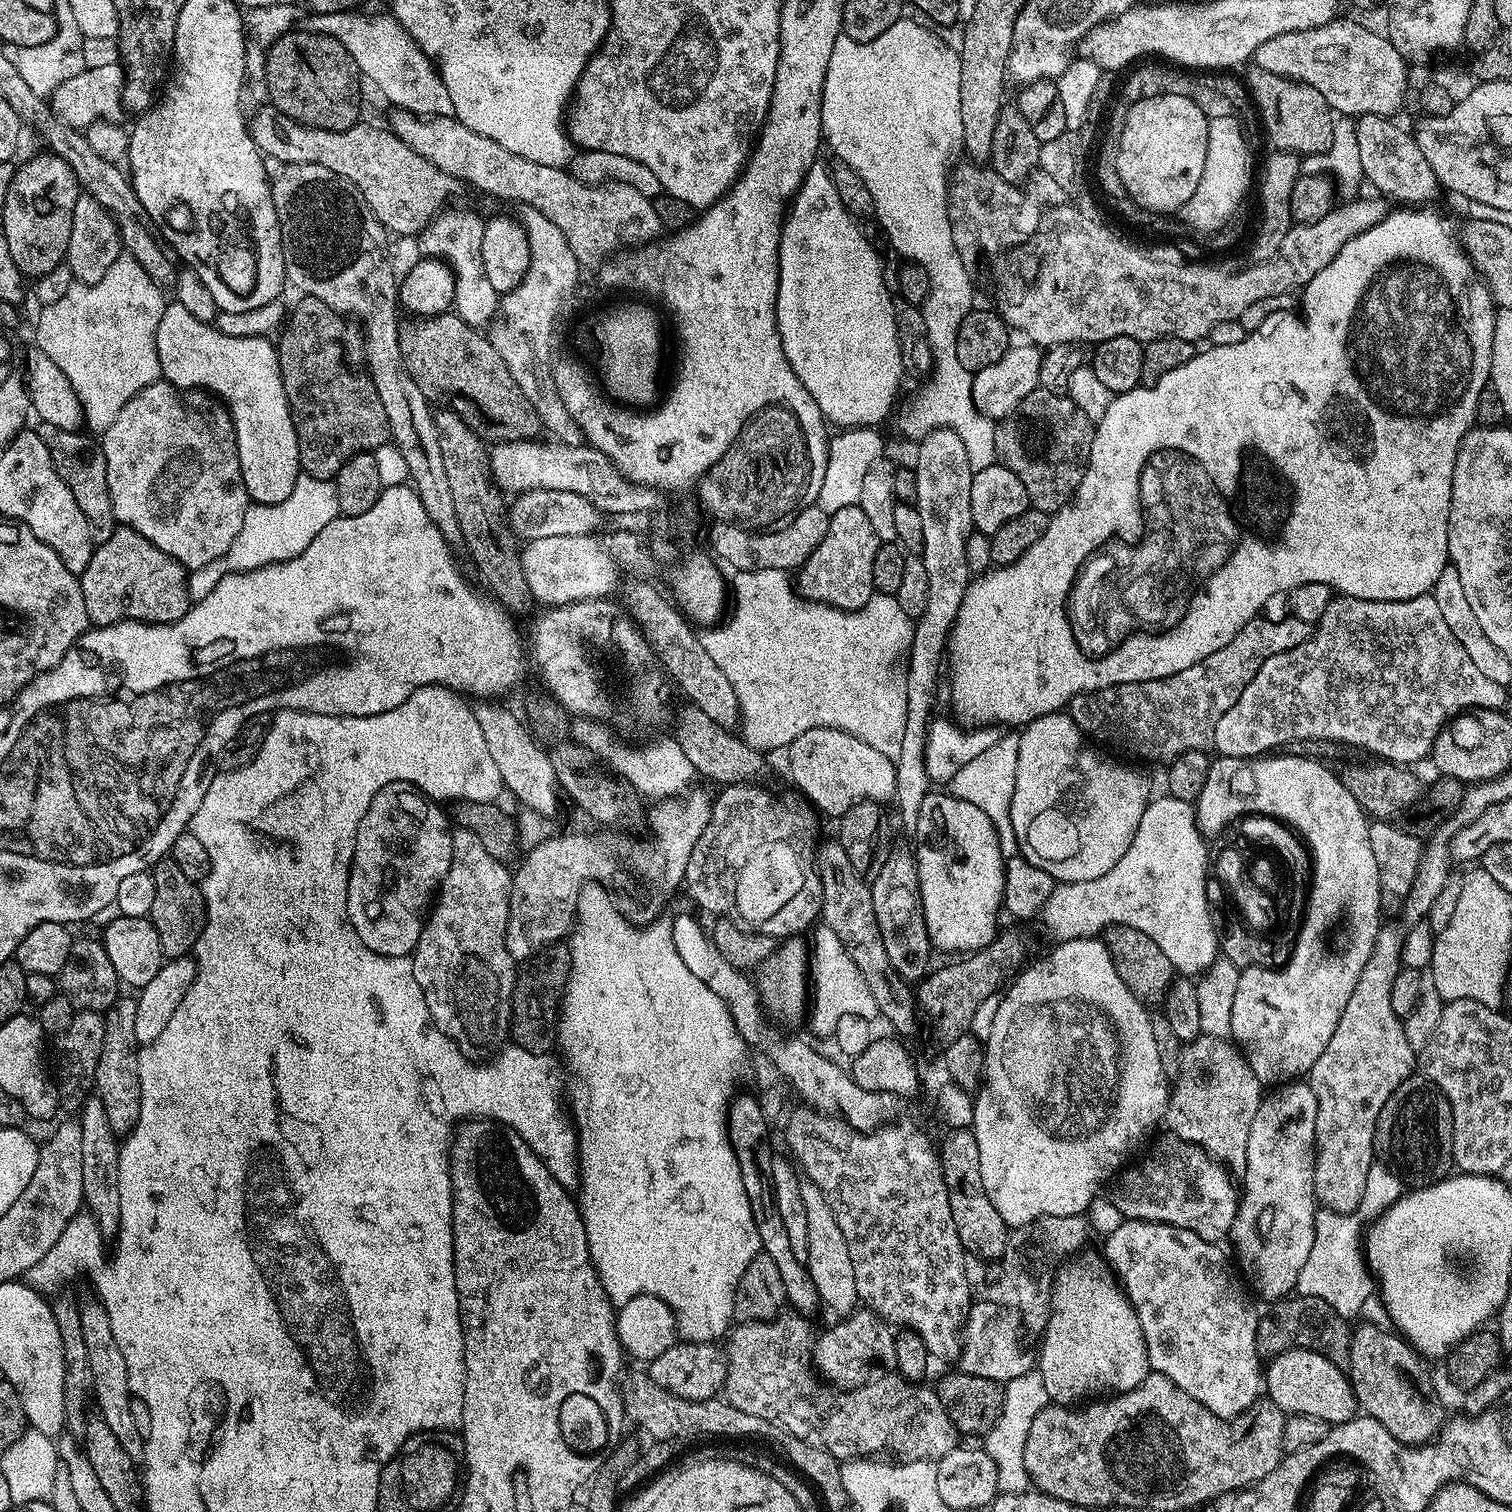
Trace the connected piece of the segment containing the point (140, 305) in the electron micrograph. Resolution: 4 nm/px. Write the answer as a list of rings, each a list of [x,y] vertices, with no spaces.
[[[121,254],[114,262],[114,266],[110,266],[110,270],[106,270],[106,274],[97,284],[85,286],[79,282],[73,283],[72,288],[66,291],[66,294],[63,295],[58,302],[54,302],[53,305],[46,305],[39,309],[40,317],[36,320],[35,347],[42,354],[46,354],[46,358],[50,358],[50,362],[54,362],[54,366],[58,366],[58,370],[62,370],[62,374],[66,374],[70,386],[76,392],[76,397],[80,399],[80,405],[83,408],[83,423],[86,425],[89,433],[96,434],[109,428],[114,422],[114,418],[118,418],[122,406],[126,406],[126,402],[130,402],[130,398],[134,398],[134,394],[138,394],[146,386],[155,384],[161,379],[158,350],[156,349],[156,335],[158,334],[158,322],[162,322],[166,297],[160,293],[159,286],[156,285],[152,279],[154,279],[153,273],[146,271],[138,263],[135,255]]]

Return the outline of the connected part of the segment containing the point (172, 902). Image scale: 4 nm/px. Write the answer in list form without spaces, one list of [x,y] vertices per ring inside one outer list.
[[[159,860],[151,869],[156,883],[154,906],[150,906],[150,919],[162,942],[162,954],[168,960],[183,960],[195,949],[204,929],[204,893],[197,881],[186,878],[181,868],[171,860]]]

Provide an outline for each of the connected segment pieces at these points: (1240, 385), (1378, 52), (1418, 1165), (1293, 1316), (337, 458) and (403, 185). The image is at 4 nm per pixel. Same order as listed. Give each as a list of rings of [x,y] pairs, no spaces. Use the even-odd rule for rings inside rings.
[[[1404,206],[1404,207],[1401,207],[1401,208],[1400,208],[1400,209],[1399,209],[1399,210],[1400,210],[1400,211],[1401,211],[1401,212],[1396,212],[1396,210],[1392,210],[1392,211],[1389,211],[1389,213],[1388,213],[1388,215],[1386,215],[1386,216],[1384,216],[1384,217],[1383,217],[1383,218],[1382,218],[1382,222],[1378,222],[1378,223],[1377,223],[1377,224],[1375,224],[1375,225],[1374,225],[1374,226],[1370,226],[1370,230],[1366,230],[1366,231],[1365,231],[1365,232],[1363,232],[1363,233],[1362,233],[1362,234],[1358,234],[1358,235],[1357,235],[1357,236],[1355,236],[1355,237],[1354,237],[1354,238],[1350,238],[1350,242],[1346,242],[1346,246],[1342,246],[1342,250],[1338,250],[1338,254],[1337,254],[1337,255],[1336,255],[1336,256],[1335,256],[1335,257],[1334,257],[1334,258],[1333,258],[1333,259],[1332,259],[1332,261],[1330,261],[1330,263],[1328,263],[1328,265],[1326,265],[1326,267],[1324,267],[1324,268],[1323,268],[1323,269],[1322,269],[1322,270],[1318,270],[1318,274],[1314,274],[1314,278],[1313,278],[1313,279],[1312,279],[1312,280],[1311,280],[1311,282],[1310,282],[1310,283],[1309,283],[1309,284],[1306,284],[1306,285],[1304,285],[1304,287],[1303,287],[1303,289],[1302,289],[1302,295],[1304,295],[1304,320],[1303,320],[1303,318],[1302,318],[1302,317],[1300,317],[1300,316],[1295,316],[1295,314],[1294,314],[1294,313],[1292,313],[1292,310],[1285,310],[1285,311],[1282,311],[1282,312],[1275,312],[1275,313],[1274,313],[1274,314],[1270,314],[1270,318],[1266,318],[1266,322],[1262,322],[1262,326],[1258,326],[1258,327],[1257,327],[1257,328],[1255,328],[1255,330],[1253,330],[1253,332],[1250,332],[1250,333],[1247,333],[1247,334],[1246,334],[1246,335],[1245,335],[1245,336],[1244,336],[1244,337],[1243,337],[1243,338],[1242,338],[1242,342],[1238,342],[1238,343],[1236,343],[1236,344],[1235,344],[1235,345],[1234,345],[1234,346],[1208,346],[1208,347],[1205,347],[1205,348],[1206,348],[1206,350],[1205,350],[1205,352],[1204,352],[1204,349],[1203,349],[1203,350],[1200,350],[1200,351],[1197,351],[1197,353],[1196,353],[1196,356],[1195,356],[1195,357],[1194,357],[1194,358],[1190,358],[1190,362],[1188,362],[1188,363],[1187,363],[1187,364],[1186,364],[1186,366],[1178,366],[1178,370],[1170,370],[1170,371],[1169,371],[1169,372],[1167,372],[1167,373],[1166,373],[1166,374],[1162,374],[1162,378],[1158,378],[1158,379],[1157,379],[1157,380],[1156,380],[1156,383],[1155,383],[1155,384],[1153,384],[1153,385],[1151,385],[1151,386],[1141,386],[1141,387],[1139,387],[1139,388],[1131,388],[1131,390],[1130,390],[1130,391],[1129,391],[1129,392],[1122,392],[1122,393],[1119,393],[1119,394],[1116,394],[1116,395],[1113,395],[1113,397],[1112,397],[1112,401],[1111,401],[1111,402],[1110,402],[1110,406],[1109,406],[1109,407],[1108,407],[1108,409],[1107,409],[1107,410],[1106,410],[1106,414],[1105,414],[1105,415],[1104,415],[1104,416],[1103,416],[1103,417],[1102,417],[1102,419],[1101,419],[1101,420],[1100,420],[1100,421],[1098,421],[1098,423],[1097,423],[1097,424],[1096,424],[1096,425],[1095,425],[1095,428],[1094,428],[1094,435],[1093,435],[1093,437],[1092,437],[1092,449],[1091,449],[1091,450],[1090,450],[1090,458],[1089,458],[1089,459],[1088,459],[1088,469],[1086,469],[1086,471],[1085,471],[1085,472],[1084,472],[1084,477],[1083,477],[1083,478],[1082,478],[1082,482],[1081,482],[1081,483],[1080,483],[1080,485],[1079,485],[1079,486],[1078,486],[1078,490],[1077,490],[1077,491],[1076,491],[1076,492],[1075,492],[1075,494],[1073,494],[1073,495],[1072,495],[1072,498],[1071,498],[1071,500],[1069,500],[1069,502],[1068,502],[1068,504],[1067,504],[1067,505],[1066,505],[1066,506],[1065,506],[1065,507],[1064,507],[1064,508],[1062,508],[1062,509],[1060,509],[1060,511],[1059,511],[1059,512],[1057,512],[1057,513],[1055,513],[1055,515],[1053,515],[1053,516],[1052,516],[1052,517],[1051,517],[1051,519],[1049,519],[1049,521],[1048,521],[1048,529],[1047,529],[1047,530],[1046,530],[1046,534],[1042,534],[1042,538],[1040,538],[1040,539],[1039,539],[1039,540],[1038,540],[1038,542],[1034,542],[1034,546],[1032,546],[1032,547],[1031,547],[1031,548],[1030,548],[1030,550],[1026,550],[1026,554],[1022,554],[1022,558],[1018,558],[1018,562],[1014,562],[1014,563],[1013,563],[1013,564],[1002,564],[1002,565],[999,565],[999,566],[996,566],[996,567],[993,567],[993,568],[992,568],[992,569],[991,569],[991,570],[989,570],[989,571],[987,571],[987,572],[985,572],[985,573],[984,573],[984,574],[983,574],[983,575],[977,575],[977,576],[976,576],[976,577],[975,577],[975,579],[973,579],[973,580],[972,580],[972,581],[971,581],[971,583],[969,583],[969,586],[968,586],[968,589],[967,589],[967,590],[966,590],[966,594],[965,594],[965,595],[964,595],[964,597],[963,597],[963,598],[962,598],[962,604],[961,604],[961,606],[960,606],[960,609],[959,609],[959,610],[958,610],[958,614],[957,614],[957,615],[956,615],[956,620],[955,620],[955,621],[954,621],[954,623],[952,623],[952,635],[951,635],[951,636],[949,636],[949,638],[948,638],[948,646],[947,646],[947,649],[946,649],[946,676],[947,676],[947,679],[948,679],[948,676],[949,676],[949,678],[950,678],[950,679],[952,679],[952,708],[953,708],[953,710],[954,710],[954,711],[956,711],[956,712],[957,712],[957,714],[958,714],[958,715],[960,715],[960,716],[964,716],[964,717],[966,717],[966,718],[974,718],[974,719],[976,719],[976,722],[983,722],[983,723],[986,723],[986,724],[989,724],[989,725],[992,725],[992,726],[1005,726],[1005,725],[1004,725],[1004,724],[1017,724],[1017,726],[1023,726],[1023,725],[1025,725],[1025,724],[1029,724],[1029,722],[1031,722],[1031,720],[1036,720],[1036,719],[1038,719],[1038,717],[1040,717],[1040,716],[1045,716],[1045,715],[1046,715],[1046,714],[1050,714],[1050,713],[1051,713],[1051,712],[1058,712],[1058,711],[1061,711],[1061,710],[1064,710],[1064,709],[1067,709],[1067,706],[1068,706],[1068,704],[1069,704],[1069,703],[1070,703],[1070,702],[1071,702],[1071,701],[1072,701],[1072,699],[1074,699],[1074,697],[1076,697],[1076,695],[1078,695],[1078,694],[1079,694],[1079,692],[1097,692],[1097,691],[1098,691],[1098,690],[1099,690],[1099,688],[1109,688],[1109,687],[1110,687],[1110,686],[1114,686],[1114,685],[1115,685],[1115,684],[1129,684],[1129,683],[1130,683],[1130,682],[1150,682],[1150,681],[1151,681],[1151,680],[1161,680],[1161,679],[1162,679],[1162,678],[1170,678],[1170,677],[1171,677],[1171,676],[1173,676],[1173,675],[1174,675],[1174,674],[1182,674],[1182,670],[1190,670],[1190,666],[1194,666],[1194,665],[1195,665],[1195,664],[1197,664],[1197,663],[1198,663],[1198,662],[1202,662],[1202,661],[1203,661],[1203,660],[1205,660],[1205,659],[1206,659],[1206,658],[1210,658],[1210,654],[1214,654],[1214,650],[1222,650],[1222,646],[1226,646],[1226,642],[1230,642],[1230,638],[1234,638],[1234,634],[1238,634],[1238,630],[1242,630],[1242,626],[1246,626],[1246,622],[1250,622],[1250,621],[1251,621],[1251,620],[1254,620],[1254,619],[1257,619],[1257,617],[1259,617],[1259,616],[1260,616],[1260,615],[1261,615],[1261,613],[1263,613],[1263,612],[1260,612],[1260,611],[1262,611],[1262,610],[1263,610],[1263,608],[1264,608],[1264,603],[1266,603],[1266,602],[1267,602],[1267,600],[1268,600],[1268,599],[1270,599],[1270,598],[1271,598],[1271,596],[1276,596],[1276,595],[1278,595],[1278,594],[1279,594],[1279,592],[1284,592],[1284,594],[1291,594],[1291,593],[1292,593],[1292,591],[1294,591],[1294,589],[1295,589],[1295,588],[1297,588],[1297,587],[1298,587],[1298,586],[1302,586],[1302,585],[1303,585],[1303,584],[1305,584],[1305,583],[1306,583],[1306,582],[1326,582],[1326,586],[1330,586],[1330,587],[1331,587],[1331,588],[1333,588],[1333,589],[1334,589],[1334,590],[1335,590],[1335,591],[1336,591],[1336,592],[1337,592],[1337,593],[1339,593],[1339,595],[1341,595],[1341,596],[1353,596],[1353,597],[1354,597],[1354,598],[1362,598],[1362,599],[1363,599],[1363,600],[1409,600],[1409,599],[1410,599],[1410,598],[1418,598],[1418,597],[1419,597],[1419,596],[1426,596],[1426,595],[1429,595],[1429,593],[1431,593],[1431,591],[1432,591],[1432,588],[1433,588],[1433,586],[1435,586],[1435,584],[1436,584],[1436,583],[1437,583],[1437,582],[1438,582],[1438,577],[1439,577],[1439,576],[1440,576],[1440,575],[1442,575],[1442,570],[1443,570],[1443,569],[1444,569],[1444,568],[1446,568],[1446,567],[1449,567],[1449,564],[1450,564],[1450,561],[1449,561],[1449,559],[1448,559],[1448,531],[1449,531],[1449,530],[1450,530],[1450,498],[1451,498],[1451,497],[1452,497],[1452,483],[1453,483],[1453,482],[1454,482],[1454,466],[1455,466],[1455,465],[1456,465],[1456,459],[1457,459],[1457,458],[1458,458],[1458,450],[1459,450],[1459,449],[1460,449],[1460,443],[1461,443],[1461,442],[1462,442],[1462,438],[1466,438],[1466,434],[1467,434],[1467,433],[1468,433],[1468,432],[1469,432],[1469,430],[1470,430],[1470,429],[1472,429],[1472,427],[1473,427],[1473,426],[1474,426],[1474,425],[1475,425],[1475,424],[1476,424],[1476,411],[1477,411],[1477,410],[1478,410],[1478,404],[1479,404],[1479,396],[1480,396],[1480,395],[1481,395],[1481,394],[1482,394],[1482,392],[1483,392],[1483,390],[1484,390],[1484,388],[1487,388],[1487,387],[1489,387],[1489,384],[1490,384],[1490,381],[1491,381],[1491,378],[1492,378],[1492,343],[1493,343],[1493,342],[1494,342],[1494,326],[1495,326],[1495,325],[1496,325],[1496,314],[1497,314],[1497,309],[1496,309],[1496,308],[1495,308],[1495,307],[1494,307],[1494,301],[1493,301],[1493,299],[1492,299],[1492,293],[1491,293],[1491,292],[1489,292],[1489,290],[1488,290],[1488,285],[1487,285],[1487,284],[1485,284],[1485,283],[1484,283],[1484,281],[1483,281],[1483,279],[1482,279],[1482,277],[1481,277],[1481,275],[1480,275],[1480,273],[1479,273],[1479,272],[1477,272],[1477,270],[1476,270],[1476,268],[1475,268],[1475,266],[1474,266],[1474,265],[1472,265],[1472,259],[1470,259],[1470,257],[1469,257],[1469,256],[1468,256],[1468,254],[1467,254],[1467,251],[1465,251],[1465,249],[1464,249],[1464,248],[1463,248],[1463,247],[1462,247],[1462,244],[1461,244],[1461,241],[1460,241],[1460,244],[1459,244],[1459,242],[1458,242],[1458,241],[1456,241],[1456,232],[1455,232],[1455,230],[1454,230],[1454,229],[1452,229],[1452,224],[1451,224],[1451,222],[1450,222],[1450,221],[1448,221],[1448,220],[1443,220],[1443,218],[1442,218],[1442,217],[1440,217],[1440,216],[1439,216],[1439,214],[1438,214],[1438,213],[1436,213],[1436,212],[1435,212],[1435,210],[1434,210],[1434,209],[1432,209],[1432,206]]]
[[[1337,18],[1326,26],[1282,34],[1263,46],[1263,55],[1280,56],[1278,71],[1288,80],[1308,84],[1341,117],[1359,118],[1365,114],[1395,117],[1408,92],[1406,59],[1388,40],[1356,20]]]
[[[1409,1078],[1402,1081],[1398,1090],[1390,1094],[1386,1106],[1382,1106],[1382,1114],[1376,1123],[1374,1142],[1379,1163],[1396,1173],[1405,1185],[1437,1184],[1454,1168],[1452,1163],[1452,1111],[1448,1100],[1440,1093],[1439,1088],[1429,1084],[1423,1078]]]
[[[1293,1294],[1283,1300],[1275,1301],[1269,1308],[1272,1309],[1260,1316],[1258,1330],[1256,1331],[1256,1352],[1260,1357],[1271,1358],[1295,1348],[1311,1348],[1313,1352],[1330,1358],[1330,1362],[1334,1362],[1334,1366],[1347,1369],[1350,1362],[1353,1329],[1350,1327],[1349,1321],[1343,1320],[1326,1301],[1313,1296]]]
[[[304,296],[296,304],[296,309],[288,316],[288,325],[278,339],[276,353],[280,359],[280,377],[286,390],[288,405],[292,411],[292,421],[298,442],[300,467],[303,475],[319,480],[332,480],[342,470],[350,458],[363,452],[375,453],[377,448],[389,443],[389,428],[382,398],[374,390],[371,379],[344,363],[343,346],[340,345],[345,321],[340,313],[330,310],[326,302],[313,296]]]
[[[265,106],[253,116],[251,113],[250,131],[263,155],[278,158],[286,166],[313,164],[342,174],[342,178],[358,186],[366,206],[370,206],[374,218],[382,222],[385,230],[393,237],[415,238],[432,217],[453,203],[452,196],[462,191],[462,185],[450,178],[450,174],[442,174],[434,162],[426,162],[422,154],[414,154],[414,150],[387,127],[375,128],[364,123],[357,122],[350,130],[322,130],[298,124],[276,108]]]

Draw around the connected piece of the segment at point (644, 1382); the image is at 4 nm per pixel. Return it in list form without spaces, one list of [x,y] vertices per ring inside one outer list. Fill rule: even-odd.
[[[640,1370],[621,1379],[621,1396],[623,1398],[624,1423],[627,1427],[636,1425],[642,1428],[653,1441],[679,1440],[698,1436],[716,1436],[718,1438],[744,1438],[760,1436],[772,1438],[778,1433],[778,1426],[767,1422],[766,1418],[755,1417],[744,1410],[739,1410],[727,1399],[715,1396],[710,1399],[686,1400],[671,1395],[658,1386],[647,1371]]]

